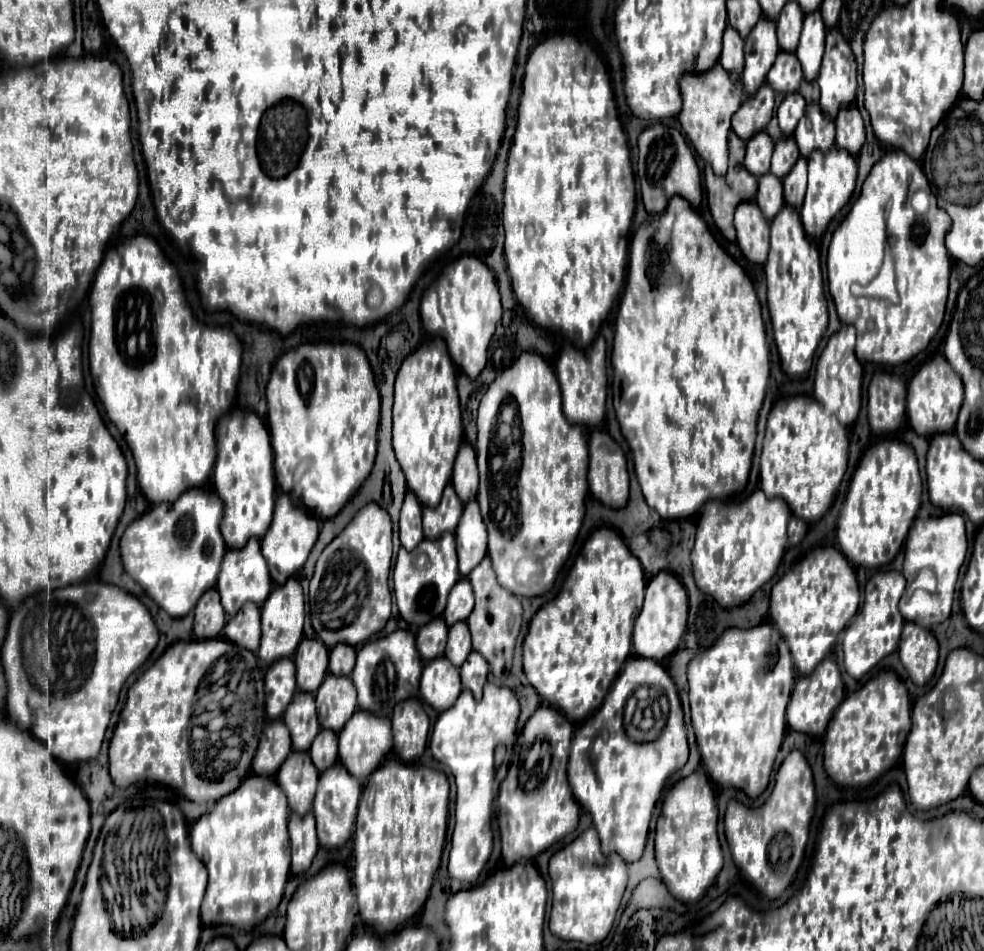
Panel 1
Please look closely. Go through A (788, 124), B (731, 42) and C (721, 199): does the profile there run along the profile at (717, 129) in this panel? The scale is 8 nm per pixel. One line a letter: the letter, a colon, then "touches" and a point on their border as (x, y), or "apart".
A: apart
B: touches (728, 70)
C: touches (727, 157)

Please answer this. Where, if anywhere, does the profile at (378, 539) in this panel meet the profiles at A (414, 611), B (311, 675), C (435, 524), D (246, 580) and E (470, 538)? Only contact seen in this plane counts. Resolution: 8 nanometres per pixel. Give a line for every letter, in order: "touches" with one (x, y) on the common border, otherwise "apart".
A: touches (392, 595)
B: touches (323, 641)
C: apart
D: apart
E: apart

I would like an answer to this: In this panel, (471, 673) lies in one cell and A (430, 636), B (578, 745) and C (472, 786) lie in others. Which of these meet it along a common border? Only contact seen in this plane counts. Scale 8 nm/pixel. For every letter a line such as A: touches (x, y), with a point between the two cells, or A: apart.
A: apart
B: apart
C: touches (472, 693)

